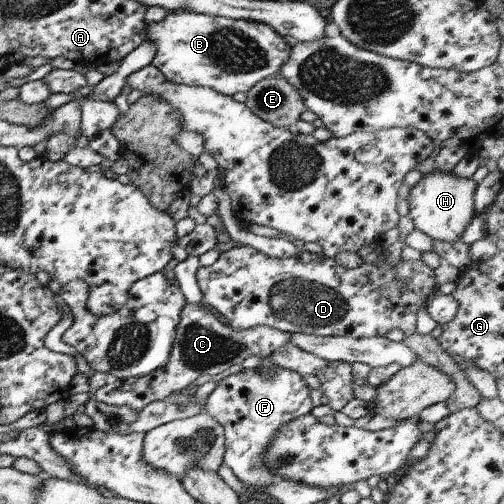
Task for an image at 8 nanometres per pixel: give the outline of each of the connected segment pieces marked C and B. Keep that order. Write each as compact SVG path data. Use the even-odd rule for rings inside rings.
M185 303L179 313L179 320L177 326L175 326L175 338L169 352L169 358L167 364L161 368L155 369L152 373L145 376L135 377L128 379L114 379L112 383L105 384L97 391L93 392L91 396L96 402L107 404L111 406L128 406L130 409L140 411L143 407L153 401L160 401L165 396L169 396L171 392L179 393L180 390L184 390L186 386L189 386L197 376L217 376L219 372L227 370L231 364L241 364L245 358L249 356L257 356L257 358L264 359L270 356L270 352L282 347L285 343L288 343L290 333L284 333L283 331L271 328L267 325L257 325L248 329L235 330L228 326L227 323L215 314L213 310L210 310L207 306L201 303Z
M189 11L166 12L160 22L145 24L145 40L154 46L154 57L150 64L172 83L207 87L218 93L229 95L245 92L258 80L278 74L281 63L286 61L291 48L271 27L241 19L212 17Z

